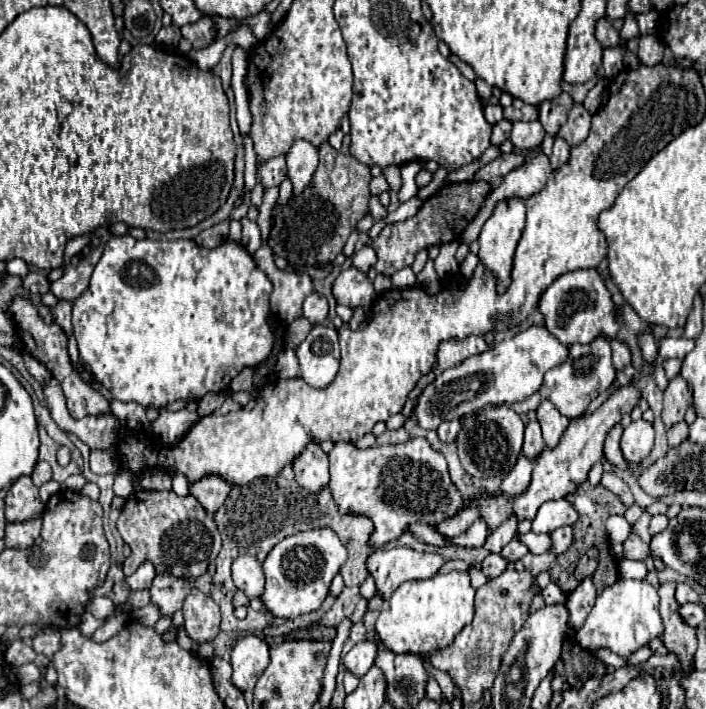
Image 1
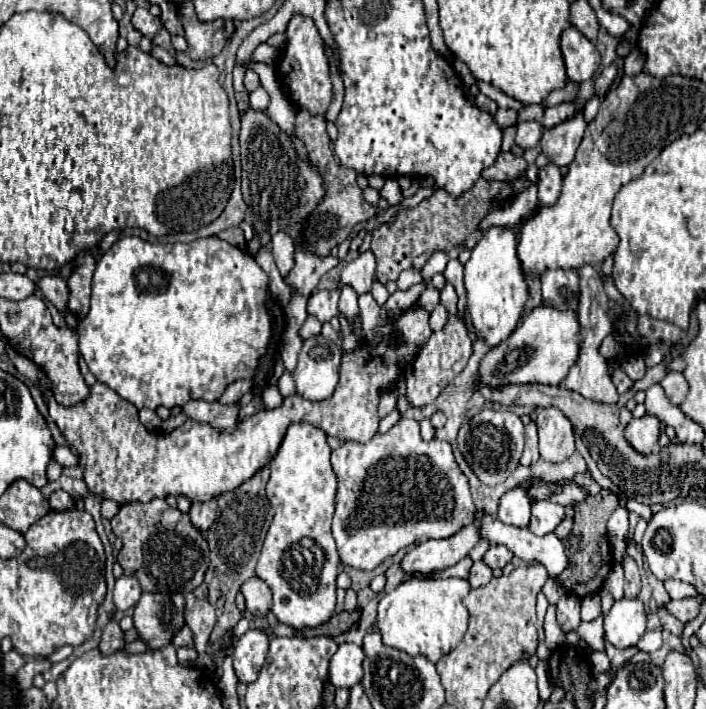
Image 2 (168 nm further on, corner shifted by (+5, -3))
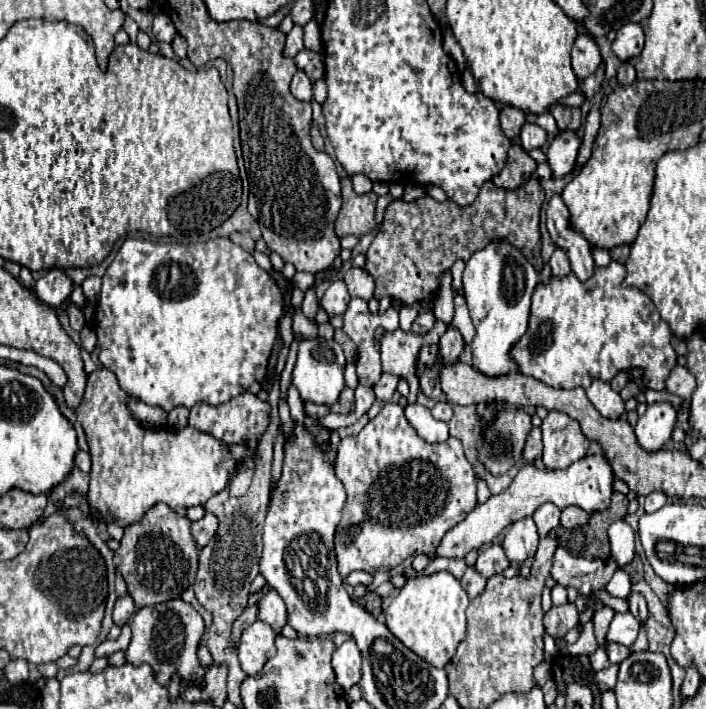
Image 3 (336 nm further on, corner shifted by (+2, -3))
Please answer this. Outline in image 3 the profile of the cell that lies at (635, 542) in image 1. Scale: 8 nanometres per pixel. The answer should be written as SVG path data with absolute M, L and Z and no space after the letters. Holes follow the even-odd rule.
M631 594L631 598L629 598L629 610L631 610L631 614L641 622L641 624L645 624L645 620L647 620L647 604L645 604L645 598L641 596L641 594Z

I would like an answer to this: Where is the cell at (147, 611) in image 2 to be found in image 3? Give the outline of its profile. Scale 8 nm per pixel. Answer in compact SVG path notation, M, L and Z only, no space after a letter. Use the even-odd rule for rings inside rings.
M177 598L157 604L153 608L141 608L133 616L131 630L133 638L125 650L125 660L133 666L149 664L155 674L155 680L161 686L169 686L173 674L179 674L181 680L195 680L197 676L205 676L205 670L197 660L197 648L201 644L205 624L201 614L191 604Z

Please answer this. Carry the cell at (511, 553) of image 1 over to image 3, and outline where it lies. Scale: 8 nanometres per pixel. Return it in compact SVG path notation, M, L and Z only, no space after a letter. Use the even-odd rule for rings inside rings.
M493 544L493 546L485 548L475 562L475 570L483 578L491 578L495 574L501 574L507 568L509 568L509 560L507 560L507 556L505 556L505 552L499 544Z

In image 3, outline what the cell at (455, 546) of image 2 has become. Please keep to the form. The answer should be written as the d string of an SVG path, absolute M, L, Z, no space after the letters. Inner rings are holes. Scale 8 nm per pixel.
M601 454L585 456L577 462L573 462L569 468L553 470L553 472L537 470L533 464L527 464L519 470L513 484L505 492L491 496L485 504L475 506L475 510L469 512L467 518L461 524L457 524L453 530L449 530L445 534L445 538L441 540L441 544L437 546L435 556L465 558L467 552L471 552L473 548L481 548L481 546L489 544L505 526L509 526L509 524L513 524L521 518L531 516L535 512L535 508L545 504L545 502L551 502L557 508L579 506L589 514L605 510L611 504L613 482L615 482L613 468L607 462L607 458L601 456Z

